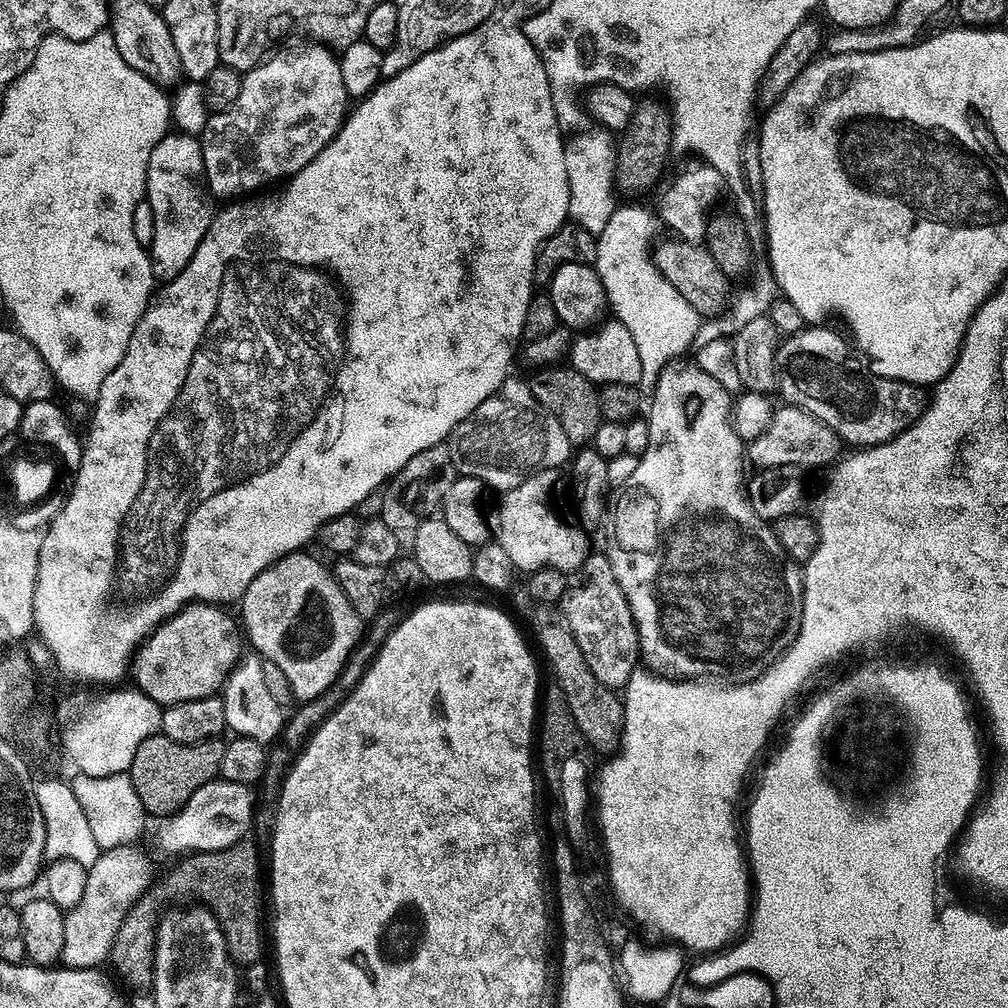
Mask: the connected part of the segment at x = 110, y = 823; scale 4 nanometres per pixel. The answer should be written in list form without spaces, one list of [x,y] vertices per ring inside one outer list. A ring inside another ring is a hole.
[[[128,772],[110,773],[104,777],[77,775],[71,781],[74,798],[78,798],[78,806],[82,806],[82,814],[86,814],[86,823],[94,834],[94,842],[100,849],[117,848],[122,844],[132,844],[135,836],[144,826],[146,813],[142,806],[142,798],[138,798],[138,790],[134,790],[134,782]]]

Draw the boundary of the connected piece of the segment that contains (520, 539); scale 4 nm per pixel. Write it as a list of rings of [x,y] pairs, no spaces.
[[[537,470],[525,475],[503,493],[500,517],[494,520],[494,524],[500,527],[499,544],[506,550],[514,568],[521,573],[531,574],[540,568],[557,568],[567,574],[576,574],[590,554],[588,540],[584,537],[587,535],[575,523],[567,524],[552,509],[552,500],[548,495],[556,484],[556,475],[552,470]]]

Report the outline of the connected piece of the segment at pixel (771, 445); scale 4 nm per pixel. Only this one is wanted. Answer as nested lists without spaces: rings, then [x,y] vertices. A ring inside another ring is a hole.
[[[780,406],[773,411],[772,421],[766,430],[747,445],[746,456],[760,470],[780,470],[776,468],[788,468],[791,464],[796,468],[820,468],[823,464],[835,465],[841,455],[840,448],[840,436],[830,426],[826,426],[826,422],[801,408]]]

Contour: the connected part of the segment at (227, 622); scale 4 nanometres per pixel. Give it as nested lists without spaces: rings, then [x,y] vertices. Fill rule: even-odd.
[[[191,602],[185,604],[180,611],[173,613],[163,623],[156,625],[142,643],[137,647],[130,660],[131,682],[137,689],[148,695],[154,702],[161,706],[190,702],[194,698],[215,696],[224,687],[228,673],[232,671],[237,660],[242,655],[242,632],[237,621],[232,620],[223,612],[223,607],[212,602]]]

